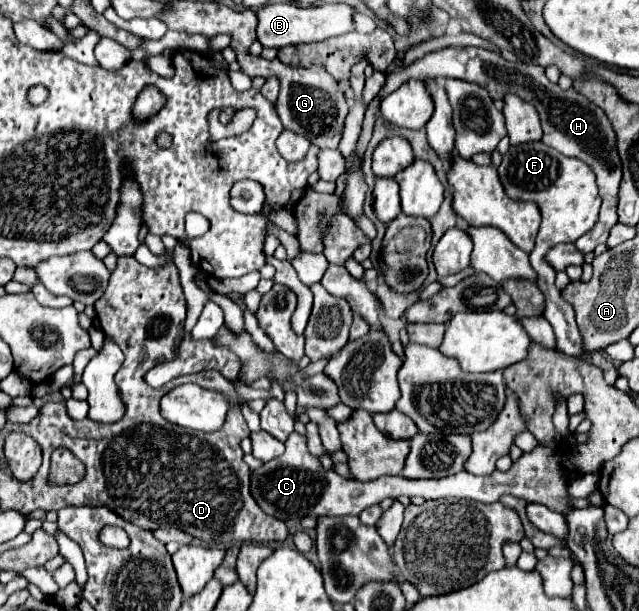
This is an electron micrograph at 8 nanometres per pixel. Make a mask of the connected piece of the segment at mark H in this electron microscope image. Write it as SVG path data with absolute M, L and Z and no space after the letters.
M444 48L432 54L426 54L424 58L412 62L408 66L408 78L418 78L418 80L428 80L428 78L458 78L466 80L472 84L478 84L488 90L488 94L494 100L502 100L504 92L518 94L520 98L526 98L526 102L532 102L540 114L542 122L542 142L560 150L564 156L574 156L586 162L594 174L596 182L600 188L600 198L602 198L602 208L600 208L600 218L594 224L588 234L578 238L574 246L586 256L594 252L598 244L604 244L608 238L610 228L616 224L616 206L618 206L618 190L620 190L620 180L622 180L622 162L616 150L616 134L612 130L612 124L606 116L606 112L578 94L574 88L570 90L560 90L558 84L552 86L552 82L546 78L542 66L534 64L520 64L520 62L508 62L500 54L484 48Z

